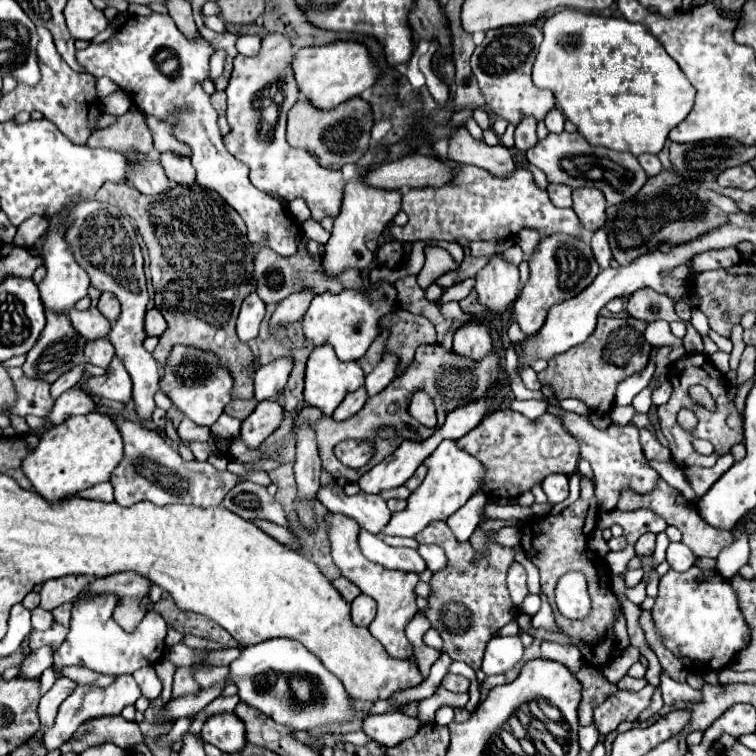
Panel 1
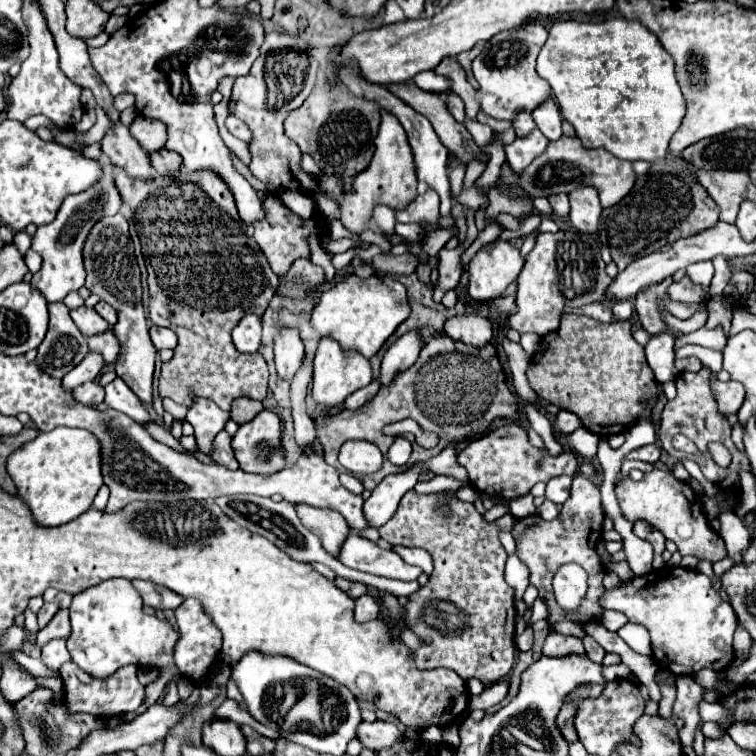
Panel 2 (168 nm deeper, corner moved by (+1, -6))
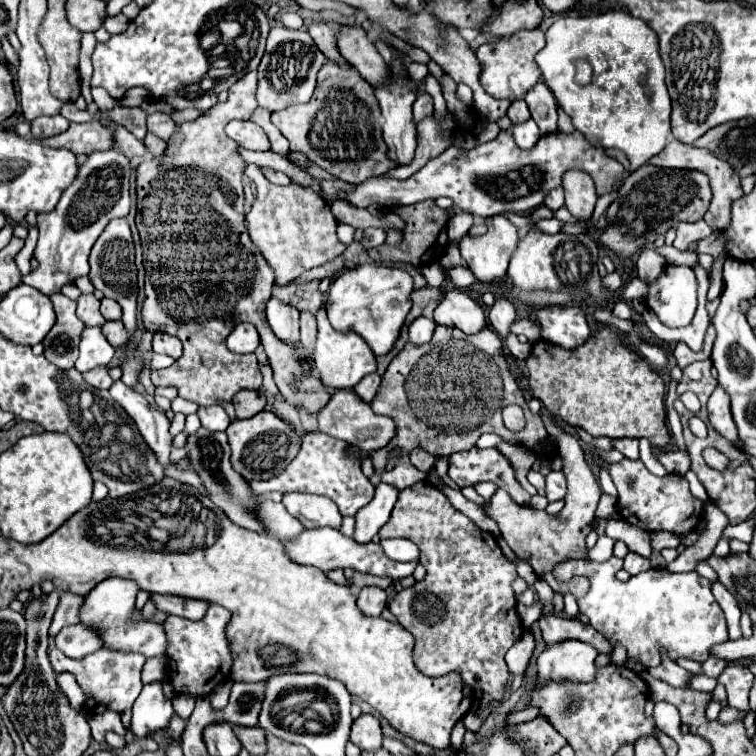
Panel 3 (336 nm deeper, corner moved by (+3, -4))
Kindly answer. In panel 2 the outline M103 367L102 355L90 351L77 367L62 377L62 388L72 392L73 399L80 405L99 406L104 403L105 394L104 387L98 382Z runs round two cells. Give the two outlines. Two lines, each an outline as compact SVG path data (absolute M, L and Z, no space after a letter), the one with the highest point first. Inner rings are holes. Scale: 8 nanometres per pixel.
M90 351L77 367L74 367L72 371L62 377L62 388L66 392L72 392L73 389L83 385L83 383L98 380L103 367L102 355L98 352Z
M98 380L83 383L72 391L72 397L75 402L86 407L95 407L104 403L104 387Z

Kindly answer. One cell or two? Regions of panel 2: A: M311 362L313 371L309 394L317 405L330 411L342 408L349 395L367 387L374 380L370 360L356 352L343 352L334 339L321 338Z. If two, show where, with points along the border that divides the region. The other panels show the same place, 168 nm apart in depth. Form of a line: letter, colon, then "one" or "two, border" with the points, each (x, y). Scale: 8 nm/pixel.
A: one

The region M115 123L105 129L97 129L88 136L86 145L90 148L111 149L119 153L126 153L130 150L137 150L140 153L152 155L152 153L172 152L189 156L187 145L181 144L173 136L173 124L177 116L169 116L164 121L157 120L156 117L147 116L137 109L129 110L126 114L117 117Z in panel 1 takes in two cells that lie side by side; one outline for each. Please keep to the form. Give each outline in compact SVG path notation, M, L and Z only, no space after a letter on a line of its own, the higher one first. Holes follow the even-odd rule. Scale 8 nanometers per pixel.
M138 108L129 110L121 117L117 117L113 125L91 133L85 144L90 148L111 149L119 153L137 150L152 155L153 137L145 116L146 114L141 113Z
M147 115L145 119L152 133L154 153L172 152L189 156L189 148L187 145L181 144L173 136L173 124L176 122L176 115L169 116L164 121Z

